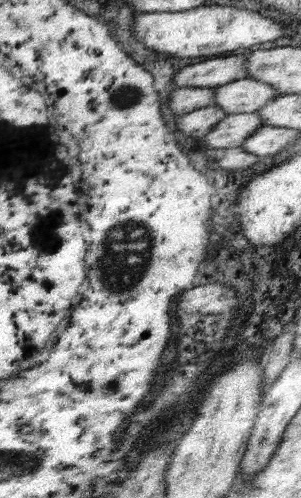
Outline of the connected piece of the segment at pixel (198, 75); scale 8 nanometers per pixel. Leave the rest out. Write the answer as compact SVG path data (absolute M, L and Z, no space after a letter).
M229 55L225 57L209 57L198 64L191 64L183 69L177 70L173 74L173 85L178 88L214 88L224 86L232 81L237 81L248 77L247 68L245 67L245 58L247 56Z

